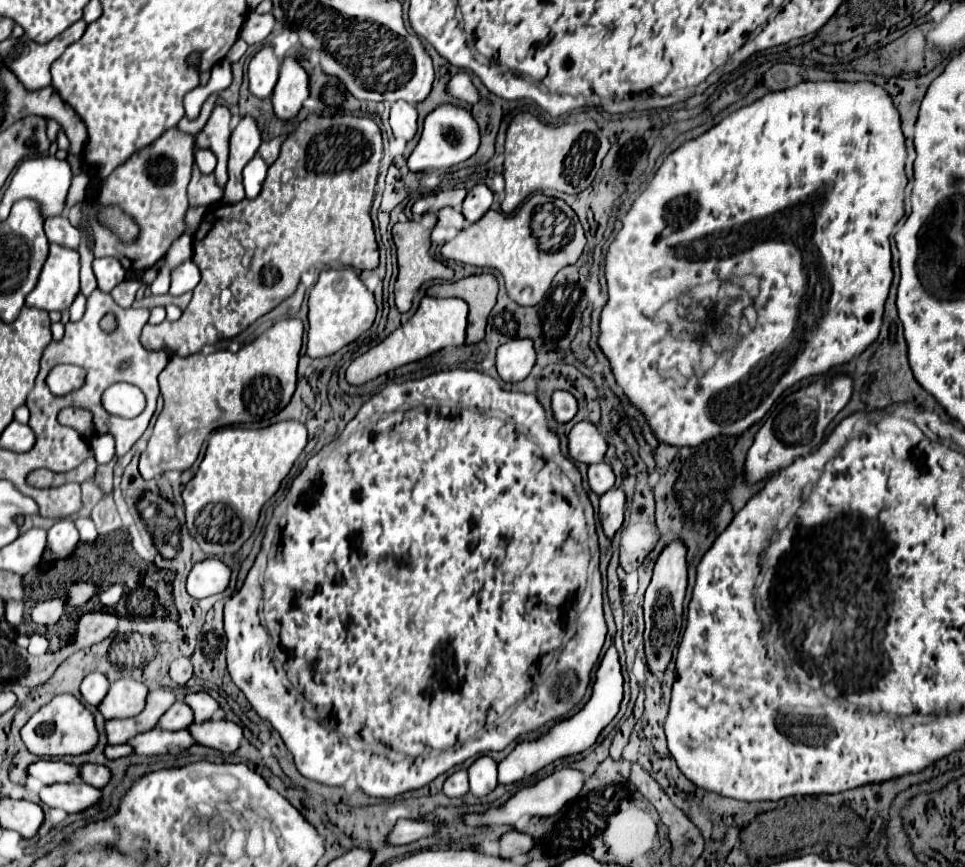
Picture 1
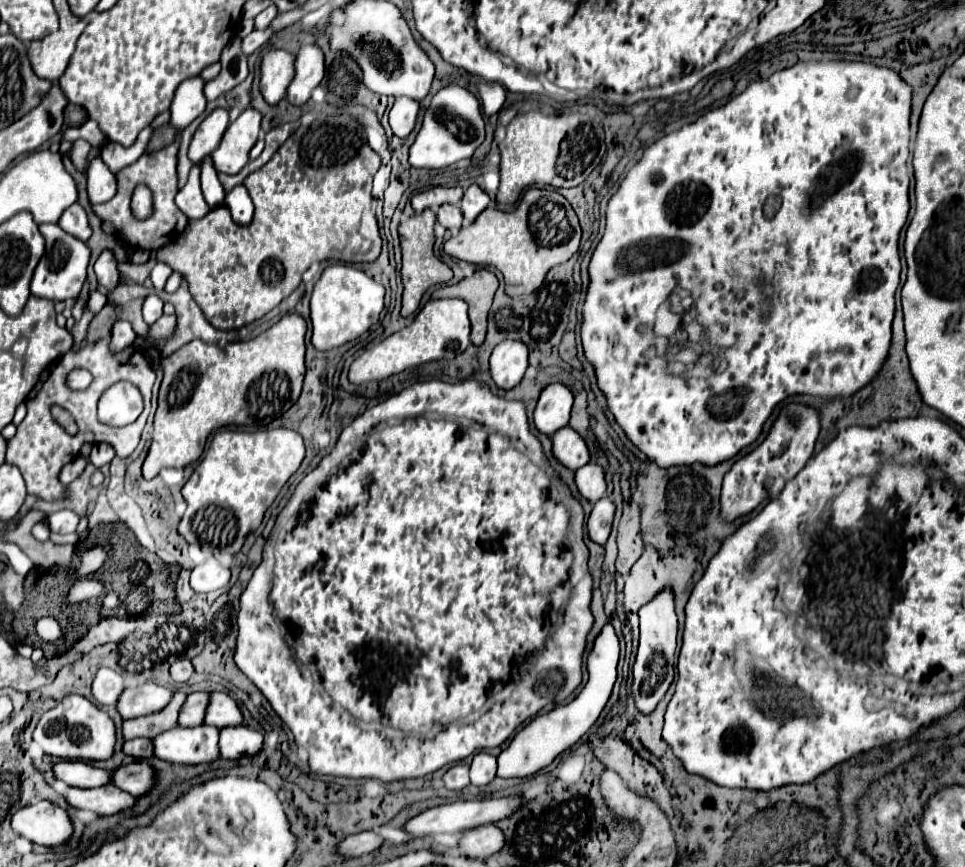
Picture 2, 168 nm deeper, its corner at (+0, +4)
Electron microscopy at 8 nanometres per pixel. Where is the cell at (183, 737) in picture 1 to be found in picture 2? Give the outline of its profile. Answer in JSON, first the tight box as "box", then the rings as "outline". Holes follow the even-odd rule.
{"box":[154,725,220,765],"outline":[[[200,725],[196,729],[176,727],[154,739],[156,757],[182,765],[214,763],[220,757],[218,737],[220,731],[210,725]]]}

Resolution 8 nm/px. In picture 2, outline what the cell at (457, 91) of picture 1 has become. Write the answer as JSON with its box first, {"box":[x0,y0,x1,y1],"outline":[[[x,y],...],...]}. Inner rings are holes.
{"box":[478,83,506,115],"outline":[[[480,83],[478,91],[480,91],[480,99],[486,115],[494,115],[502,109],[506,101],[506,89],[500,83]]]}

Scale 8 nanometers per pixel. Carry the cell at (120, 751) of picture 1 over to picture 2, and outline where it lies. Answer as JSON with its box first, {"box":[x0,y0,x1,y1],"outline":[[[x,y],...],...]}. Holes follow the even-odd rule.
{"box":[124,739,154,759],"outline":[[[132,739],[124,743],[124,753],[134,759],[150,759],[154,757],[152,739]]]}

